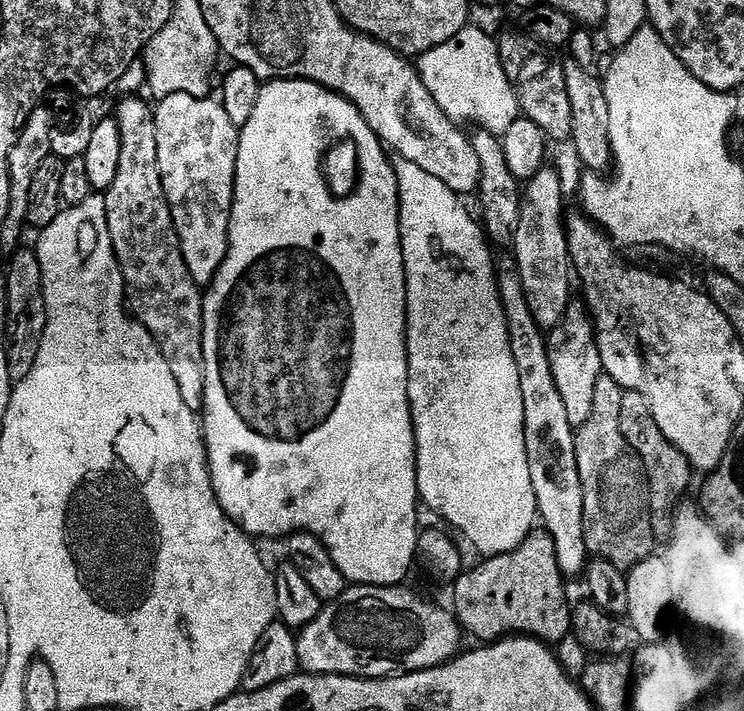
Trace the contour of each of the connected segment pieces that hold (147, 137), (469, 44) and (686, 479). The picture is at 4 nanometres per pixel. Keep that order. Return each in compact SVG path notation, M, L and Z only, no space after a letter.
M140 100L122 101L120 113L115 113L114 119L120 125L120 161L114 182L103 193L103 197L110 242L124 279L126 304L131 315L154 338L162 358L166 358L166 366L170 366L170 374L174 374L182 402L186 402L192 412L199 413L204 405L204 301L201 289L188 277L186 264L180 254L180 243L172 225L172 211L164 197L164 187L156 165L156 121L150 108Z
M466 27L450 42L423 52L418 73L434 102L454 121L469 120L477 129L501 136L519 117L517 98L502 70L499 45L480 28Z
M623 391L618 410L618 430L628 448L635 453L645 472L646 495L649 508L649 527L653 537L665 539L672 528L671 512L677 503L676 498L689 486L692 467L680 450L662 435L649 412L648 403L637 392Z

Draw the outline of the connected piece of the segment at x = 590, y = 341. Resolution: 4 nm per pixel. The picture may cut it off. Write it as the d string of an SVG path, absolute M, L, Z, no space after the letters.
M569 303L559 322L547 333L546 343L554 386L558 388L558 394L562 394L566 418L573 426L584 424L590 416L594 386L602 375L602 369L600 355L596 349L594 325L583 303Z

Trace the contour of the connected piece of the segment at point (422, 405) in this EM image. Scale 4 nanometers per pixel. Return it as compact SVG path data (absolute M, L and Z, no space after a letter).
M402 159L395 161L397 190L400 191L400 253L404 256L404 351L407 357L407 398L412 416L412 430L415 436L416 491L419 499L432 512L437 512L448 524L453 524L474 547L481 557L501 556L518 547L528 533L533 531L532 519L537 519L536 499L530 482L530 466L526 462L526 442L524 441L524 411L522 394L518 390L517 371L514 358L510 354L508 335L504 329L500 311L498 290L490 268L484 261L482 228L475 219L468 217L461 197L451 192L438 178L418 170L414 162Z

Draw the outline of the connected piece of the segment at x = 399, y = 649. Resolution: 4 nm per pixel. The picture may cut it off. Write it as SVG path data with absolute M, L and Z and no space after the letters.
M362 584L359 586L345 587L344 593L337 600L327 601L321 607L320 612L308 625L299 629L296 636L297 662L305 673L318 676L355 676L365 680L379 680L382 676L395 676L402 672L417 672L426 668L433 668L438 664L445 664L461 651L460 636L462 629L453 613L447 607L439 608L428 600L423 600L416 592L411 592L408 586L381 586L378 584Z

